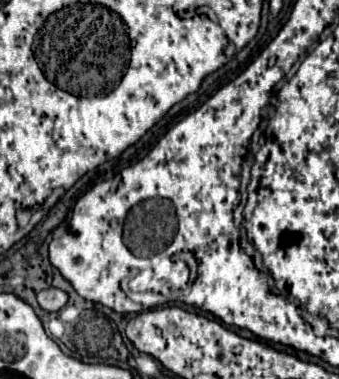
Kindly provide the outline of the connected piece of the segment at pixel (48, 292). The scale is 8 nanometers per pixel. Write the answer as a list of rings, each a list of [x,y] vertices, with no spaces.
[[[44,289],[38,293],[38,303],[44,311],[60,311],[68,303],[68,295],[60,289]]]

